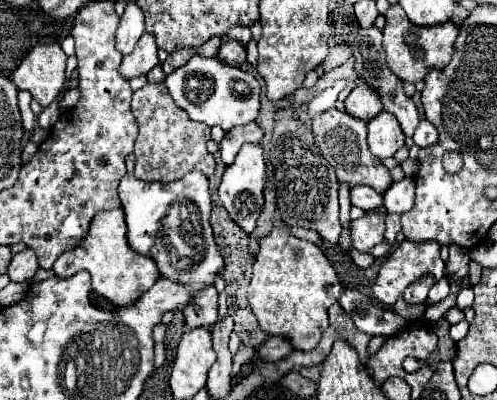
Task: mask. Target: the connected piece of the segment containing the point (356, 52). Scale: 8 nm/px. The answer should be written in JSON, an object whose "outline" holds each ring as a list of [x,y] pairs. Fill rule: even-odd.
{"outline":[[[371,26],[367,30],[359,30],[355,40],[353,40],[353,56],[355,56],[355,70],[359,74],[359,78],[363,78],[371,88],[375,88],[379,94],[381,94],[381,100],[383,100],[383,108],[391,114],[397,116],[401,128],[403,128],[403,134],[405,136],[411,136],[415,132],[415,128],[419,126],[419,112],[413,104],[411,98],[407,98],[407,94],[403,92],[401,88],[401,80],[387,68],[387,62],[385,62],[385,52],[381,48],[381,32]]]}

